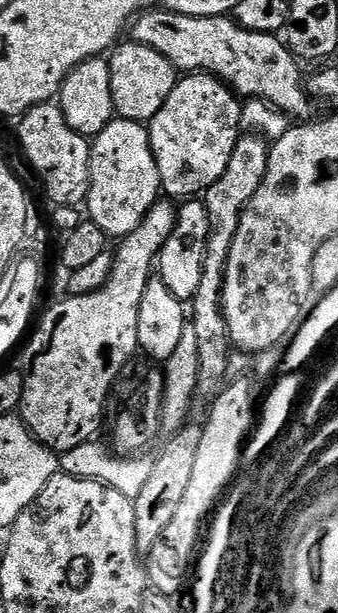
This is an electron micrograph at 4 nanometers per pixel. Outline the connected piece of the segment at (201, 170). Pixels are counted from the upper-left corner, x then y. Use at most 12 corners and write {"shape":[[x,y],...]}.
{"shape":[[209,73],[183,74],[148,124],[161,194],[224,177],[242,103]]}

